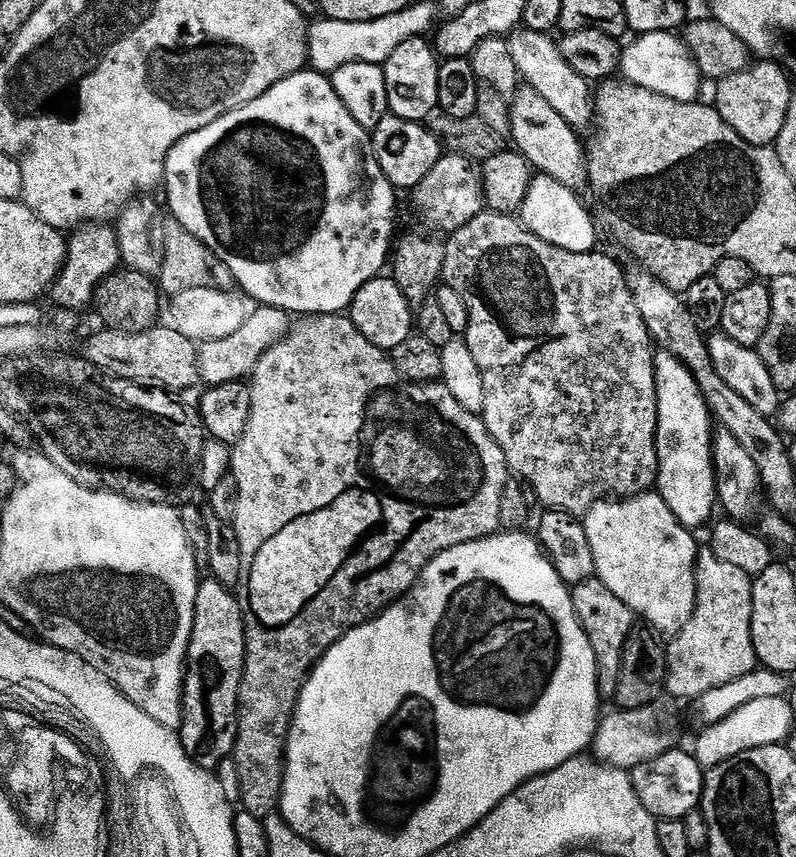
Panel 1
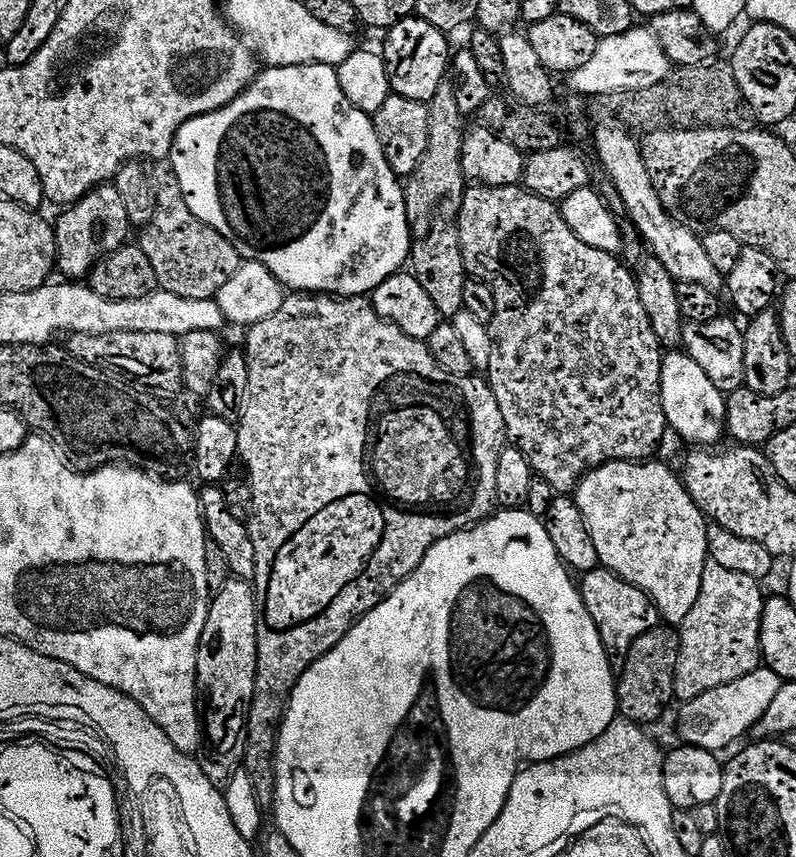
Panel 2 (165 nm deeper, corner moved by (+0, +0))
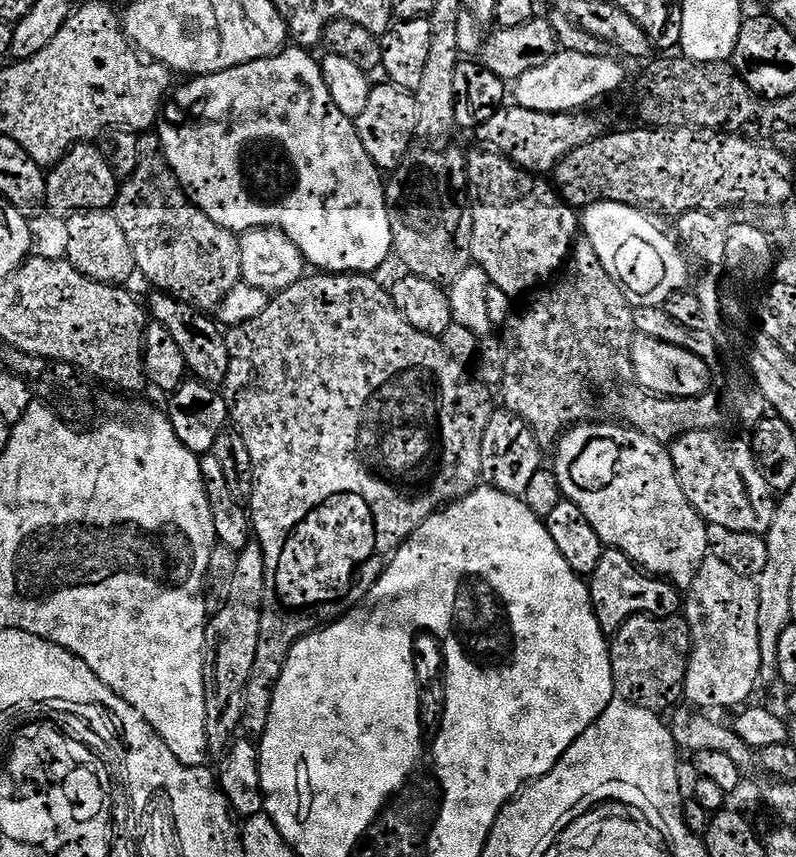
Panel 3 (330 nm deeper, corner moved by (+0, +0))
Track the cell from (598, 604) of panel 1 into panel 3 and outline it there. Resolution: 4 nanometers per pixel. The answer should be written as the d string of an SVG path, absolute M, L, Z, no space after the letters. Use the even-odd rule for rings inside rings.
M616 548L604 551L598 566L590 577L590 591L592 594L592 609L600 623L600 629L606 634L615 634L623 624L632 616L657 616L658 619L679 616L682 612L682 592L675 585L661 580L657 577L648 575L643 568L636 567L636 564L626 558Z

